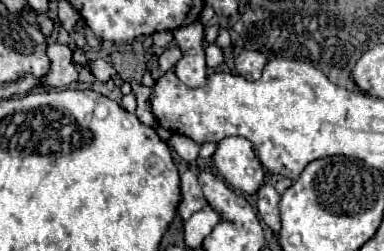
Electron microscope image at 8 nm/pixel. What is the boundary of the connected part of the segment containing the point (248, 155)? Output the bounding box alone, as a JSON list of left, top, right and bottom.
[213,137,265,195]

